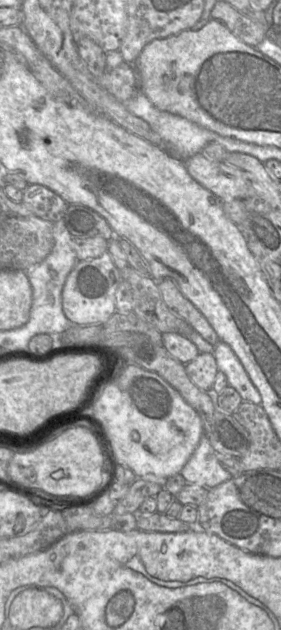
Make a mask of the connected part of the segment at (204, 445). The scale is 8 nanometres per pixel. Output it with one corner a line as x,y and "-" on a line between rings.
205,433
180,473
188,484
206,488
213,488
232,478
232,475
221,465
218,452

